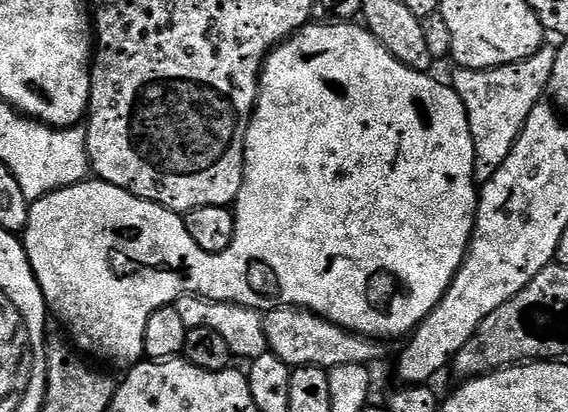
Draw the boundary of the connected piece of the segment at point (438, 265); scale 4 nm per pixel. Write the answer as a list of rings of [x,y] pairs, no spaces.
[[[311,22],[275,47],[262,67],[258,105],[254,108],[254,118],[250,120],[246,134],[246,175],[242,178],[242,188],[236,200],[236,237],[232,237],[232,245],[228,245],[224,253],[204,253],[204,249],[188,237],[186,220],[179,212],[144,201],[97,177],[51,191],[44,198],[30,203],[30,216],[24,232],[26,256],[46,299],[49,314],[53,318],[55,315],[70,330],[69,338],[79,352],[119,363],[122,369],[143,358],[144,325],[148,325],[148,317],[152,317],[156,309],[177,304],[185,295],[210,299],[213,303],[239,303],[241,307],[252,307],[263,313],[275,307],[301,307],[303,311],[315,311],[346,331],[371,339],[387,341],[398,339],[401,335],[409,336],[432,313],[432,309],[436,309],[462,268],[474,232],[480,190],[474,177],[474,146],[468,113],[453,86],[432,76],[425,71],[414,71],[392,57],[386,46],[357,22]]]

